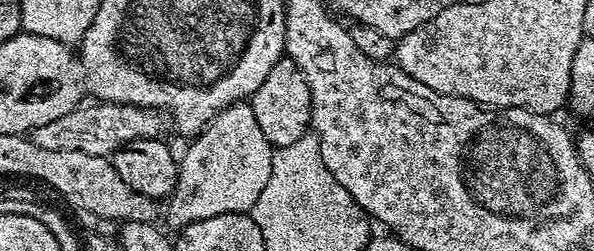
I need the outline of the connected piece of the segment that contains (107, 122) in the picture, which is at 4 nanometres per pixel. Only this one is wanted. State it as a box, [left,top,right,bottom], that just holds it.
[31,102,162,157]

